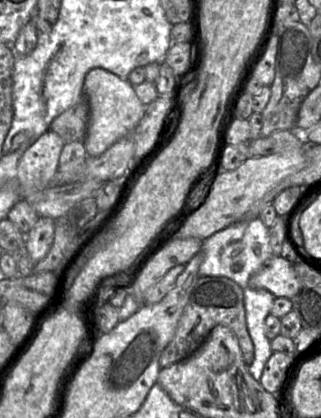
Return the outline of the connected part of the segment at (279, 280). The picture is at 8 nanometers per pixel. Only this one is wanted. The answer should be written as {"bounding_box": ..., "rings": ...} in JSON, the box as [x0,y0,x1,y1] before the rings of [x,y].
{"bounding_box":[248,256,300,299],"rings":[[[272,256],[262,268],[254,273],[248,285],[251,289],[264,289],[275,298],[292,299],[300,290],[300,281],[294,265],[281,256]]]}

